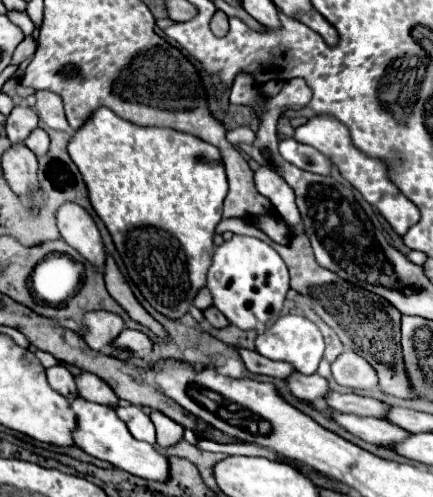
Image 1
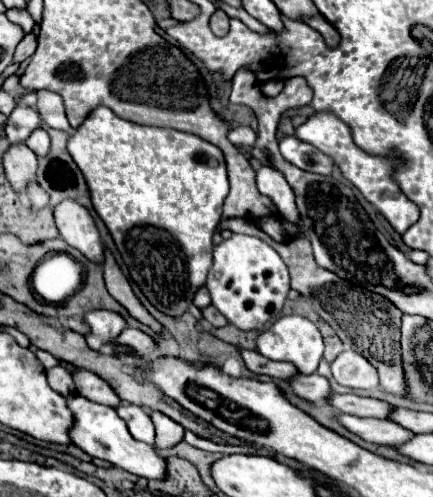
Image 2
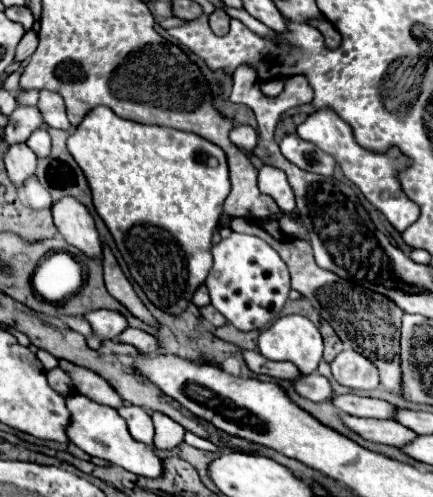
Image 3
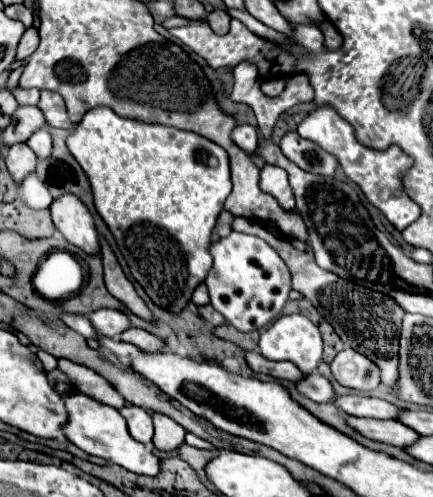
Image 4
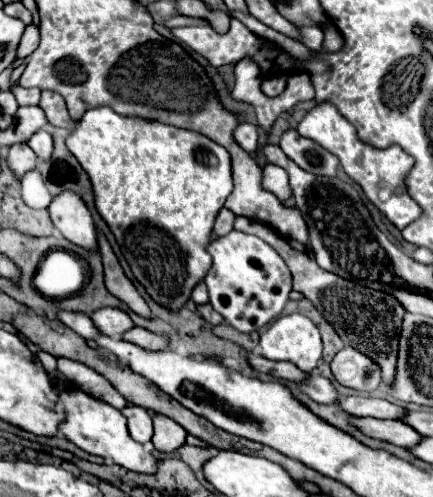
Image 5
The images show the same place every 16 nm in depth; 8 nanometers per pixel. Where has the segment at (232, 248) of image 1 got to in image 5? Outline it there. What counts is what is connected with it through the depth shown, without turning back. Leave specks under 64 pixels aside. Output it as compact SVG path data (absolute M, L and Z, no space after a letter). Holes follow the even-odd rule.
M232 230L226 236L210 240L206 250L212 256L212 266L210 266L204 282L208 286L212 308L218 314L222 314L226 324L236 328L238 332L256 332L258 328L262 328L264 324L268 324L270 320L280 316L280 312L284 310L284 306L288 302L288 294L292 290L292 276L290 276L286 262L280 258L280 254L272 246L268 246L264 240L260 240L252 234Z

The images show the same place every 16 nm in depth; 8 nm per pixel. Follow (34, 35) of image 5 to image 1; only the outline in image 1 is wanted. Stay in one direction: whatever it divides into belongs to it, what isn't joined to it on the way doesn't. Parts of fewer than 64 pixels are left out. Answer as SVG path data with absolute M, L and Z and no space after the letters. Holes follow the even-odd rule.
M26 36L16 48L12 64L22 64L26 58L30 58L34 54L34 50L36 50L36 38L34 36Z

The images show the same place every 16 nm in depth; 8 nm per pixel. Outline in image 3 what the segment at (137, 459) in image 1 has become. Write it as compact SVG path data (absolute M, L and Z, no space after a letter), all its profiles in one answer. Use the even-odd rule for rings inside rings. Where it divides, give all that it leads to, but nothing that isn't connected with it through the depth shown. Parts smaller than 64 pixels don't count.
M72 392L64 400L66 400L66 408L70 412L70 424L66 428L66 432L68 432L66 436L70 442L74 442L86 454L104 458L104 460L108 460L128 472L134 472L138 476L156 478L162 474L162 460L154 454L154 450L150 450L142 442L136 442L130 436L130 432L126 428L126 420L114 408L98 404L80 392Z

